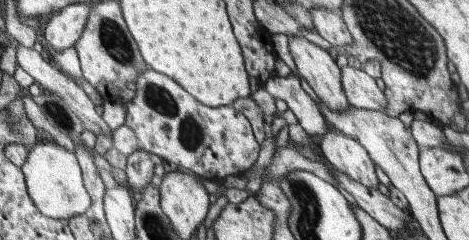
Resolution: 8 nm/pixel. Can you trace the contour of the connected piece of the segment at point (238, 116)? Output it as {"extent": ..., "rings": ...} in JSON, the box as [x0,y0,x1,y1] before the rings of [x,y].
{"extent":[124,69,260,182],"rings":[[[153,69],[140,74],[140,79],[133,88],[136,91],[135,97],[124,104],[127,108],[126,125],[131,126],[139,134],[141,148],[176,164],[179,169],[218,182],[226,176],[242,175],[256,164],[260,156],[260,143],[253,124],[233,104],[216,108],[202,104],[202,101],[178,84],[177,80]]]}

